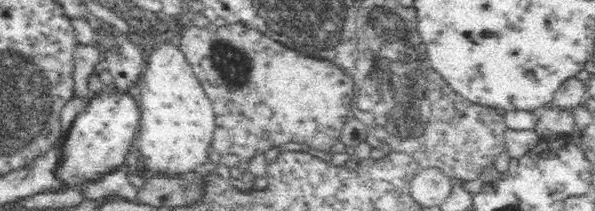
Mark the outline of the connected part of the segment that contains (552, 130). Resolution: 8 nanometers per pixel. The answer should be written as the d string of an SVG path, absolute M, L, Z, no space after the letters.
M567 107L544 109L536 121L534 129L539 139L555 141L561 135L572 135L574 132L574 110Z

